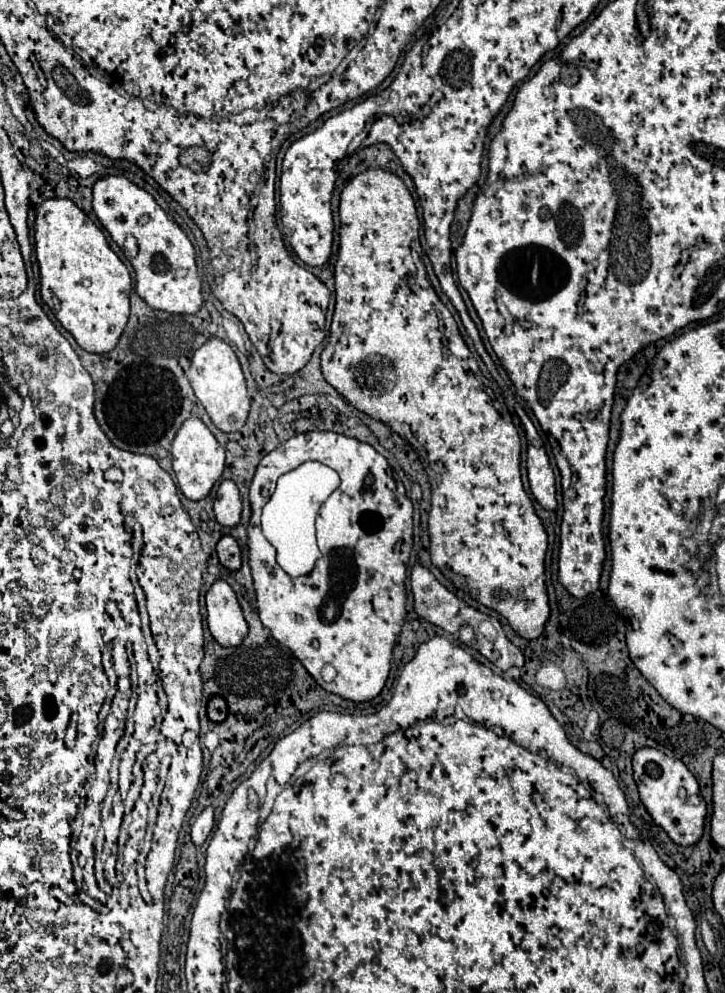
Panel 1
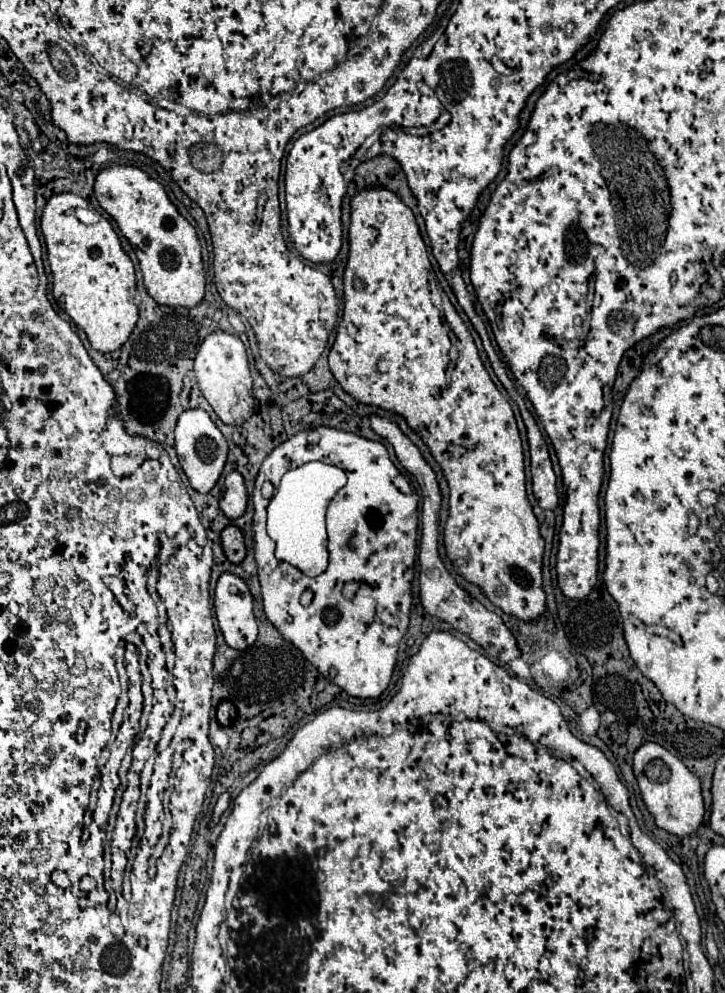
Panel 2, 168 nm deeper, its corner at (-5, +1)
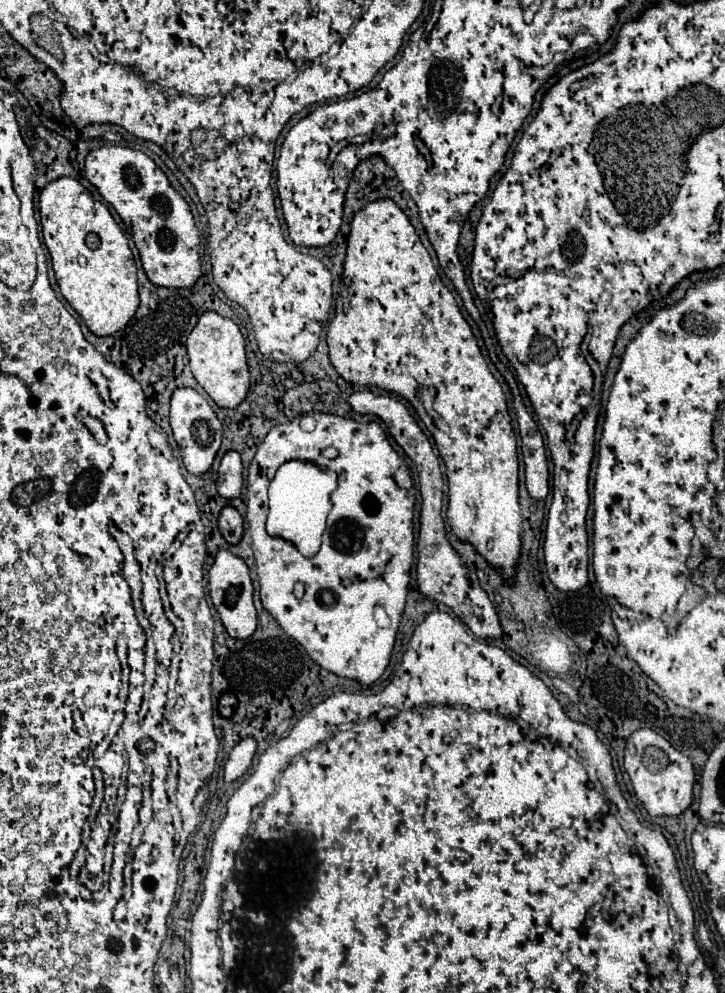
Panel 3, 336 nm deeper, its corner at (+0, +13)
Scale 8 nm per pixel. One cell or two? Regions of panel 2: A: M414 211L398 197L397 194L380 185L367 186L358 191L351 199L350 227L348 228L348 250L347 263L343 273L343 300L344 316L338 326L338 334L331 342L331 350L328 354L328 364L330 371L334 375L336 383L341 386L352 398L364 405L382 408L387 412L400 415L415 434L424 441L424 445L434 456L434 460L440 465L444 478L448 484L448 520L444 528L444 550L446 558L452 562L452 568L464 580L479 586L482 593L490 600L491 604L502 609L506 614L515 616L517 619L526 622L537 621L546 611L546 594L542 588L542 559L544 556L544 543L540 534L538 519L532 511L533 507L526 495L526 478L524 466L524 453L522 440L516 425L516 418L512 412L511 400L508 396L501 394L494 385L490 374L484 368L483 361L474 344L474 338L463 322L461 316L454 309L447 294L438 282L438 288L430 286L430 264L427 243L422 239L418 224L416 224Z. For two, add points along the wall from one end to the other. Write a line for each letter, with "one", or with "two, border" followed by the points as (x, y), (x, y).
A: one

